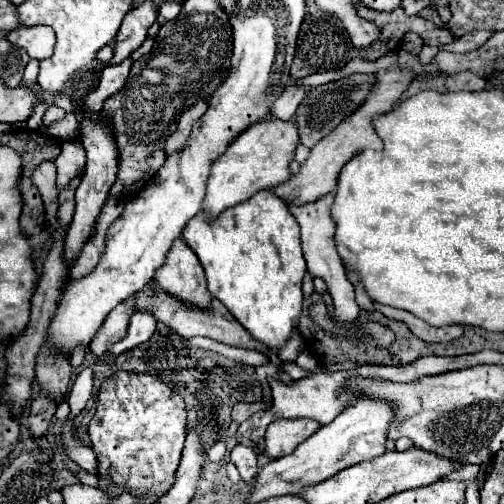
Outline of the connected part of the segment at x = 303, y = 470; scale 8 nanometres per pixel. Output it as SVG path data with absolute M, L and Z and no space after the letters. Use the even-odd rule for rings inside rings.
M362 398L354 406L340 412L330 424L324 424L308 440L304 440L292 454L268 462L254 482L254 492L248 500L266 500L272 496L294 494L304 486L322 482L336 472L372 460L386 452L386 432L394 418L394 404L380 398Z

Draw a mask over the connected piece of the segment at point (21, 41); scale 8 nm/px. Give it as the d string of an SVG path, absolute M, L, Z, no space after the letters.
M30 26L30 28L18 28L8 32L6 40L24 48L30 58L44 60L52 56L56 36L50 26Z

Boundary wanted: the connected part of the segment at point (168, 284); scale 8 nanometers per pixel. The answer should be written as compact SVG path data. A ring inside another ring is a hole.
M182 238L174 240L162 268L156 270L154 280L164 292L178 296L180 300L186 300L190 304L198 304L200 308L208 306L208 302L212 300L206 288L202 264Z

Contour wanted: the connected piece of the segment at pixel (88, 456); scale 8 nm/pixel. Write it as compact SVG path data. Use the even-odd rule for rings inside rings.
M64 424L64 430L62 430L62 436L64 436L64 442L66 442L66 452L68 456L86 472L90 474L96 474L98 472L98 460L96 460L96 454L92 452L92 448L88 448L86 444L82 444L76 436L74 436L74 426L72 424Z

